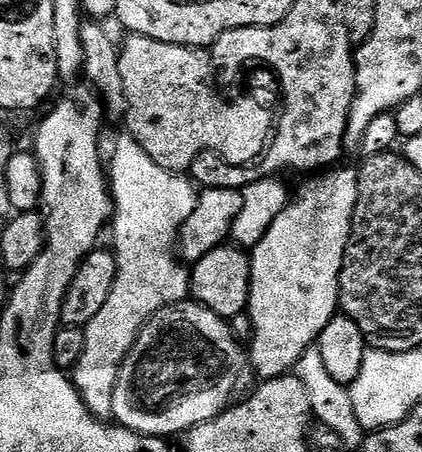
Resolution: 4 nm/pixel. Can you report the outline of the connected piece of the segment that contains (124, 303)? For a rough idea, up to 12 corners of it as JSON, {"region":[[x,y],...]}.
{"region":[[122,135],[107,165],[115,287],[71,380],[96,417],[153,314],[184,301],[198,186]]}

